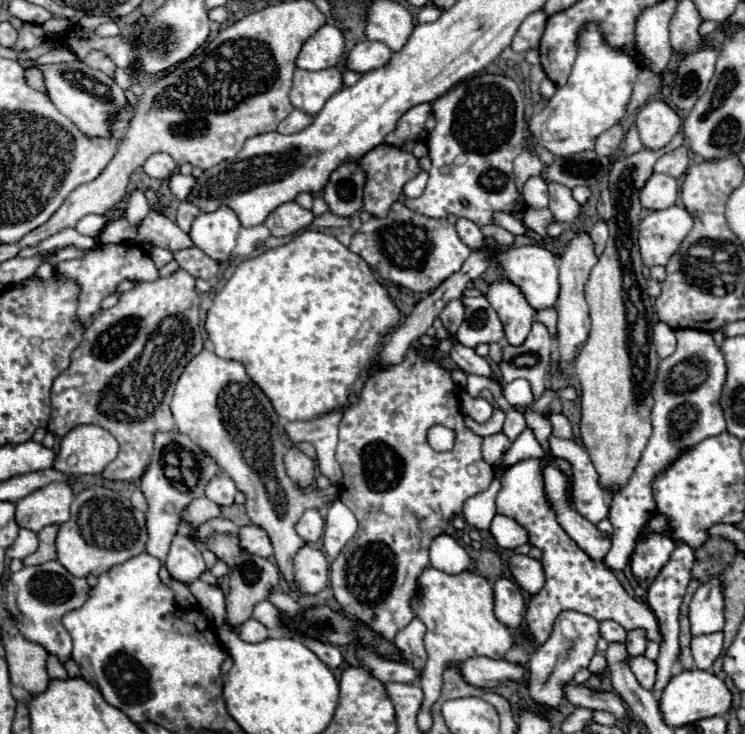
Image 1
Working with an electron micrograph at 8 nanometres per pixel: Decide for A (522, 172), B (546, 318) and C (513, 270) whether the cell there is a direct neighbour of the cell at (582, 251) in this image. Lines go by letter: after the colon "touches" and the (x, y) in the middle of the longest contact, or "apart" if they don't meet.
A: apart
B: touches (556, 323)
C: touches (558, 280)

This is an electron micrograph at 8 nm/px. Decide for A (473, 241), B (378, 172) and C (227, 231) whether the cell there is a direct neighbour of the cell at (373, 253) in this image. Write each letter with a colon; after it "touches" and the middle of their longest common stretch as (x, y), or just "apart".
A: touches (461, 238)
B: touches (387, 212)
C: apart

